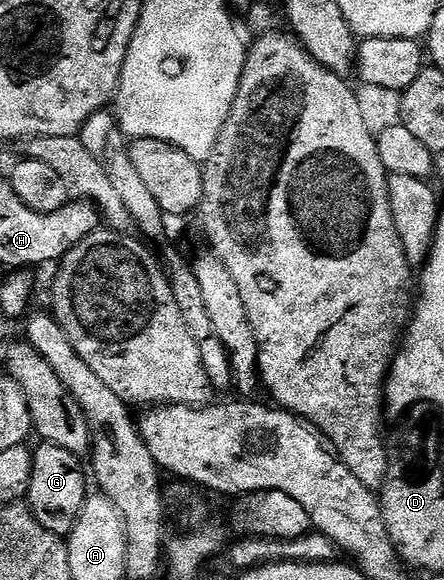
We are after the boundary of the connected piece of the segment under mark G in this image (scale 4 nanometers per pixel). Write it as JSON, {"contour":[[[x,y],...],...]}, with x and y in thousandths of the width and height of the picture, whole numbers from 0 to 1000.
{"contour":[[[92,762],[81,771],[74,788],[74,822],[68,829],[59,866],[95,907],[113,919],[149,926],[167,912],[189,867],[203,852],[203,826],[182,786],[149,781],[149,774],[131,774],[131,767]]]}

